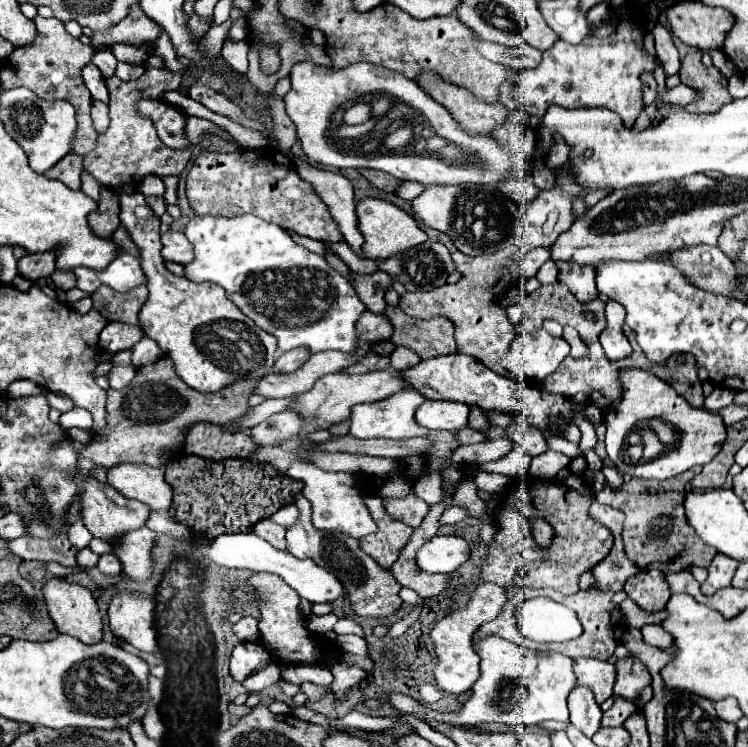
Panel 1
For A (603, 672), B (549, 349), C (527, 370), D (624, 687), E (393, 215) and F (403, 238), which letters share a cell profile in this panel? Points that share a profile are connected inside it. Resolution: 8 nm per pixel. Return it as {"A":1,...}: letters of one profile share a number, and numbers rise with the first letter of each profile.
{"A":1,"B":2,"C":2,"D":3,"E":4,"F":4}

